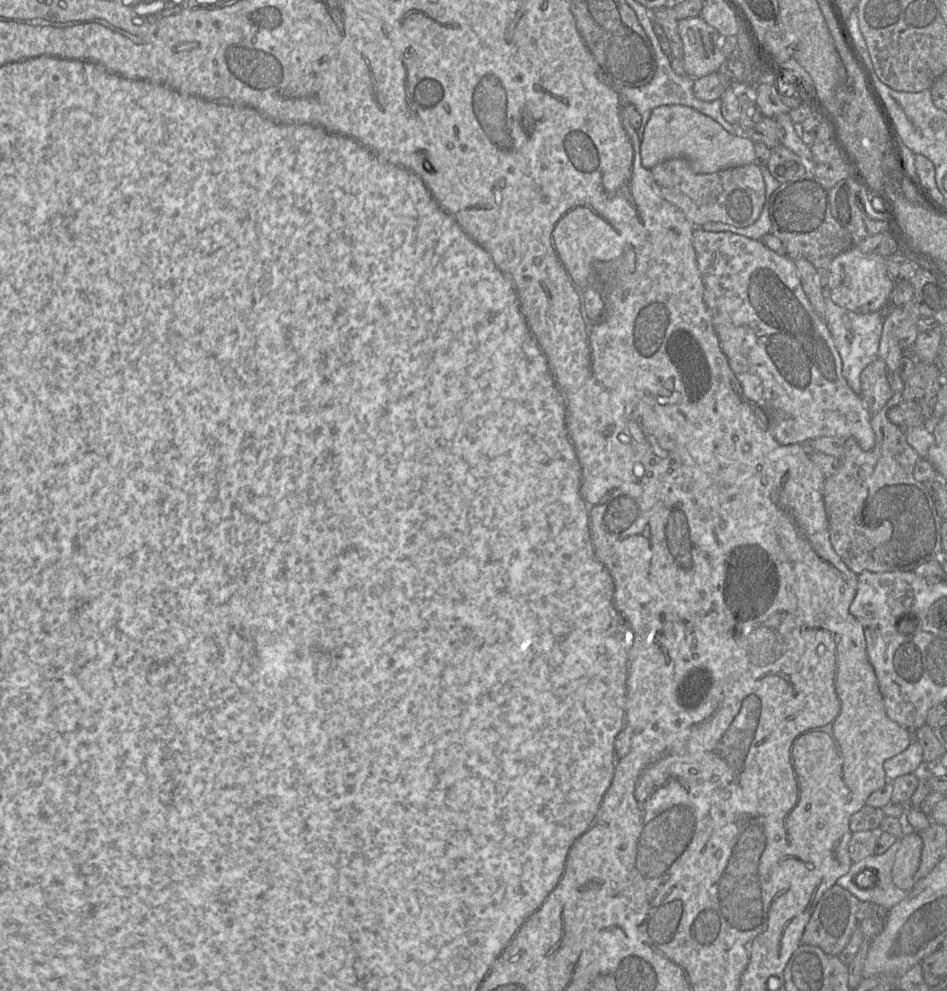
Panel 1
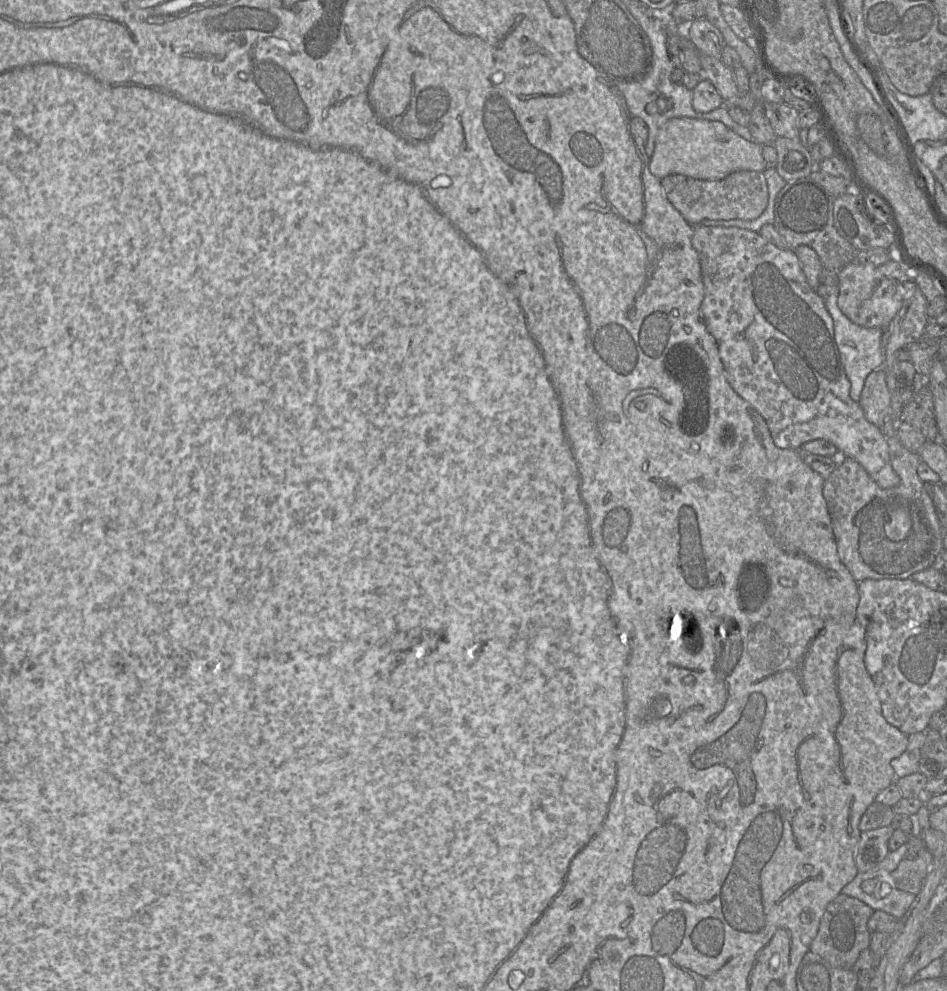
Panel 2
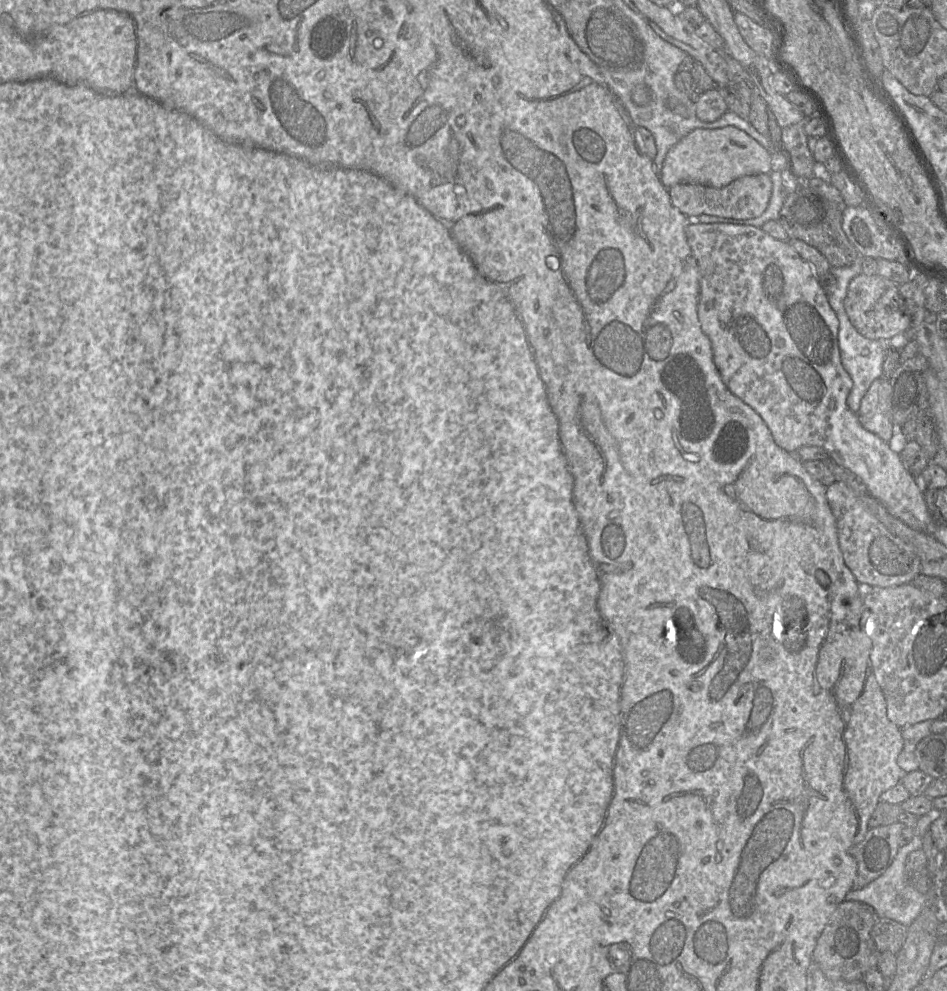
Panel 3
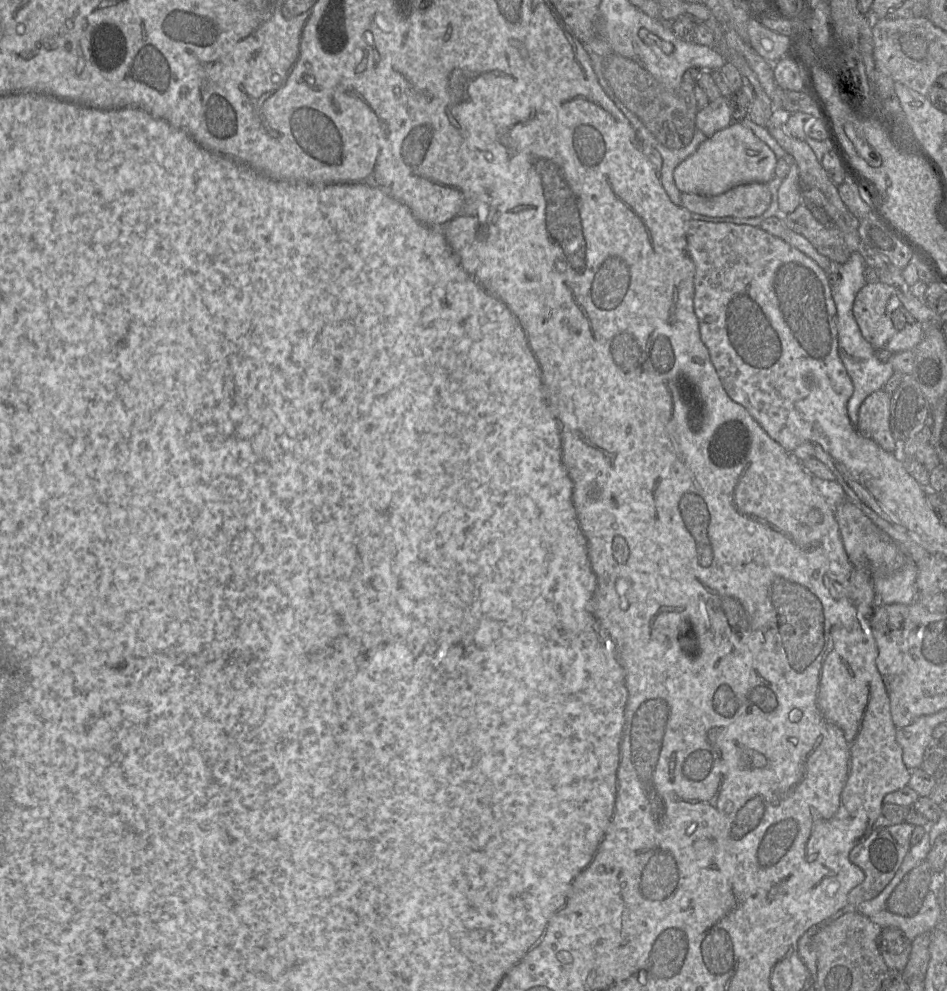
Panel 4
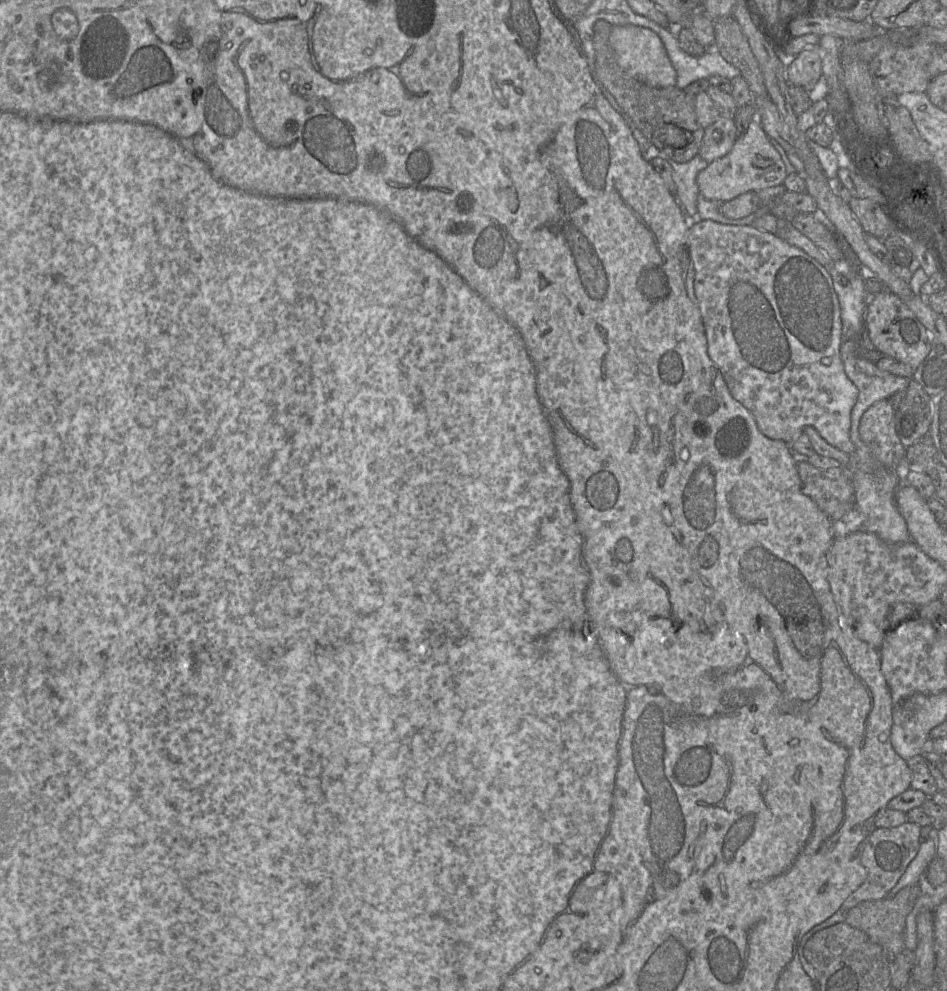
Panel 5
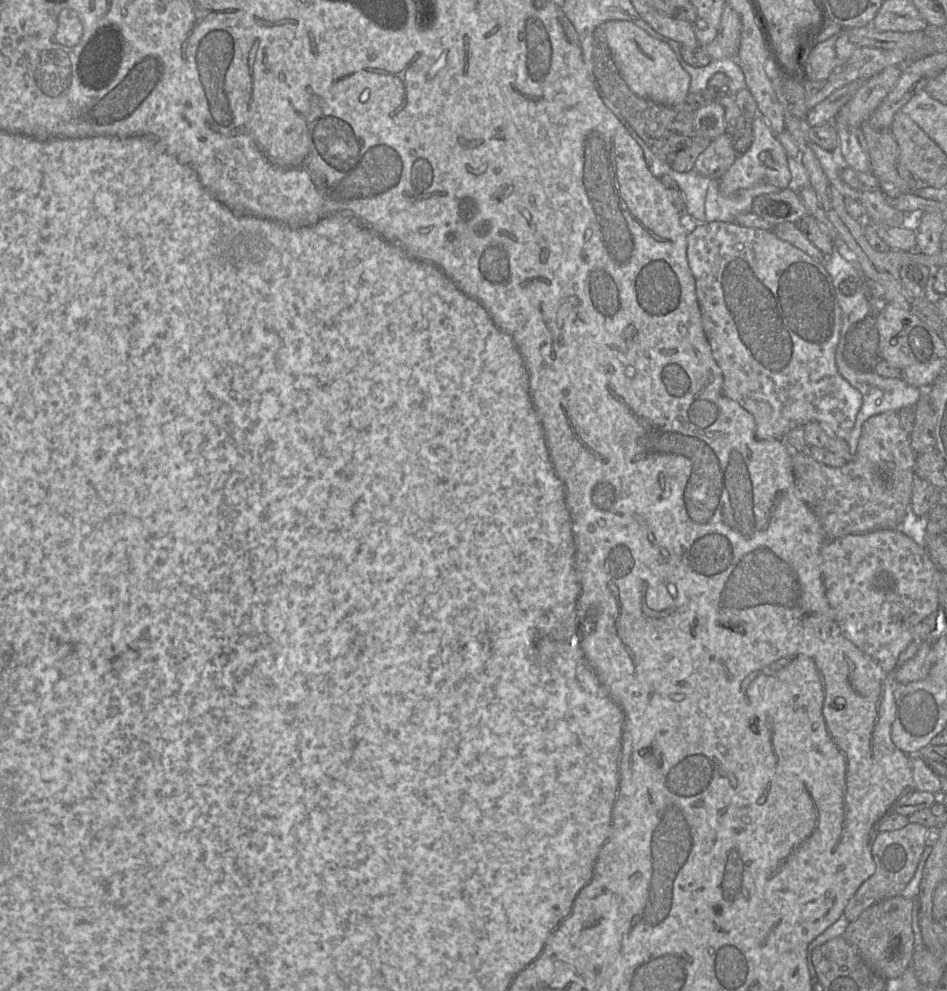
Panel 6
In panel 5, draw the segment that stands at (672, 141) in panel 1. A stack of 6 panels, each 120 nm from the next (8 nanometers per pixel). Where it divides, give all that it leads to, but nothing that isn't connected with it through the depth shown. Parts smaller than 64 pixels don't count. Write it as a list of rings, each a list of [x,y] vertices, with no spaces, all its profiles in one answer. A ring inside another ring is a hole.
[[[753,119],[747,130],[737,137],[725,156],[714,160],[698,173],[699,193],[713,202],[726,202],[743,193],[782,185],[787,176],[780,154],[771,144],[758,119]]]

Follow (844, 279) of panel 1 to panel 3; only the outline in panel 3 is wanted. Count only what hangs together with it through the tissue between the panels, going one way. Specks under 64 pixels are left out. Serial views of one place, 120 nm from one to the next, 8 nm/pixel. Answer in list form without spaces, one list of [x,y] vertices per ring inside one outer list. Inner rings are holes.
[[[878,274],[855,276],[849,283],[844,308],[857,331],[872,340],[889,340],[911,327],[912,317],[900,295],[899,285]]]

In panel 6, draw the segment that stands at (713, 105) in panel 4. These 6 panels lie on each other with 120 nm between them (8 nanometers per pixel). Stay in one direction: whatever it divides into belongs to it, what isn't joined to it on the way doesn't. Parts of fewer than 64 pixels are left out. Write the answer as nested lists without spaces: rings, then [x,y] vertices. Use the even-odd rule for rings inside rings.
[[[726,132],[711,140],[710,145],[697,157],[694,169],[703,176],[720,179],[737,156],[731,134]]]

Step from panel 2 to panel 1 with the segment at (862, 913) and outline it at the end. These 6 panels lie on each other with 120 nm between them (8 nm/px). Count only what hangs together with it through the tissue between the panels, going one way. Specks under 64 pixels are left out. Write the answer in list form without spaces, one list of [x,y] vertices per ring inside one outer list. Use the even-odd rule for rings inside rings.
[[[838,884],[829,888],[815,907],[802,935],[802,943],[817,946],[825,953],[839,956],[859,926],[857,912],[861,902]]]

